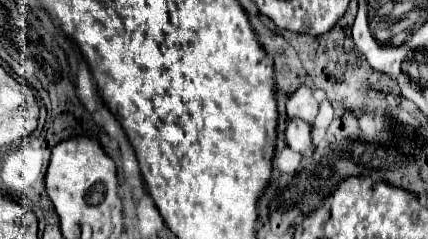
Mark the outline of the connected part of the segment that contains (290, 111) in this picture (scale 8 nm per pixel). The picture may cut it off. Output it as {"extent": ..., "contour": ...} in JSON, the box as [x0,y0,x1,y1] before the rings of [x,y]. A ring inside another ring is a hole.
{"extent":[287,86,319,122],"contour":[[[301,86],[297,92],[293,92],[287,98],[287,116],[289,118],[301,118],[305,122],[313,122],[317,116],[319,102],[313,98],[313,90],[307,86]]]}

